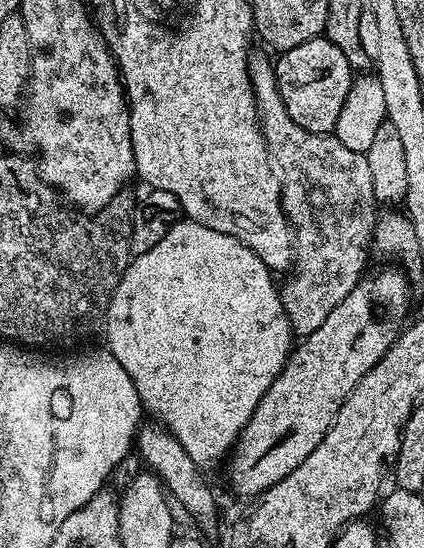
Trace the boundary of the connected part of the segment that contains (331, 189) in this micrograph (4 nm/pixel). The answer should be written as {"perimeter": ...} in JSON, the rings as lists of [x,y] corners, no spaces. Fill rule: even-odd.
{"perimeter":[[[253,53],[248,59],[248,71],[256,97],[256,116],[260,130],[264,133],[268,153],[278,167],[280,202],[284,206],[288,224],[292,227],[294,239],[294,269],[287,275],[289,278],[285,280],[284,286],[282,282],[279,287],[280,299],[293,331],[303,336],[314,332],[314,328],[318,328],[318,324],[322,324],[322,320],[326,320],[326,316],[330,316],[330,312],[334,312],[334,308],[342,304],[342,300],[346,300],[360,279],[365,277],[364,264],[368,260],[368,250],[370,254],[372,233],[378,217],[374,184],[370,181],[370,164],[367,154],[350,152],[350,148],[346,148],[346,144],[342,144],[332,134],[306,132],[306,128],[294,124],[278,92],[276,67],[271,57],[268,59],[264,54]]]}

